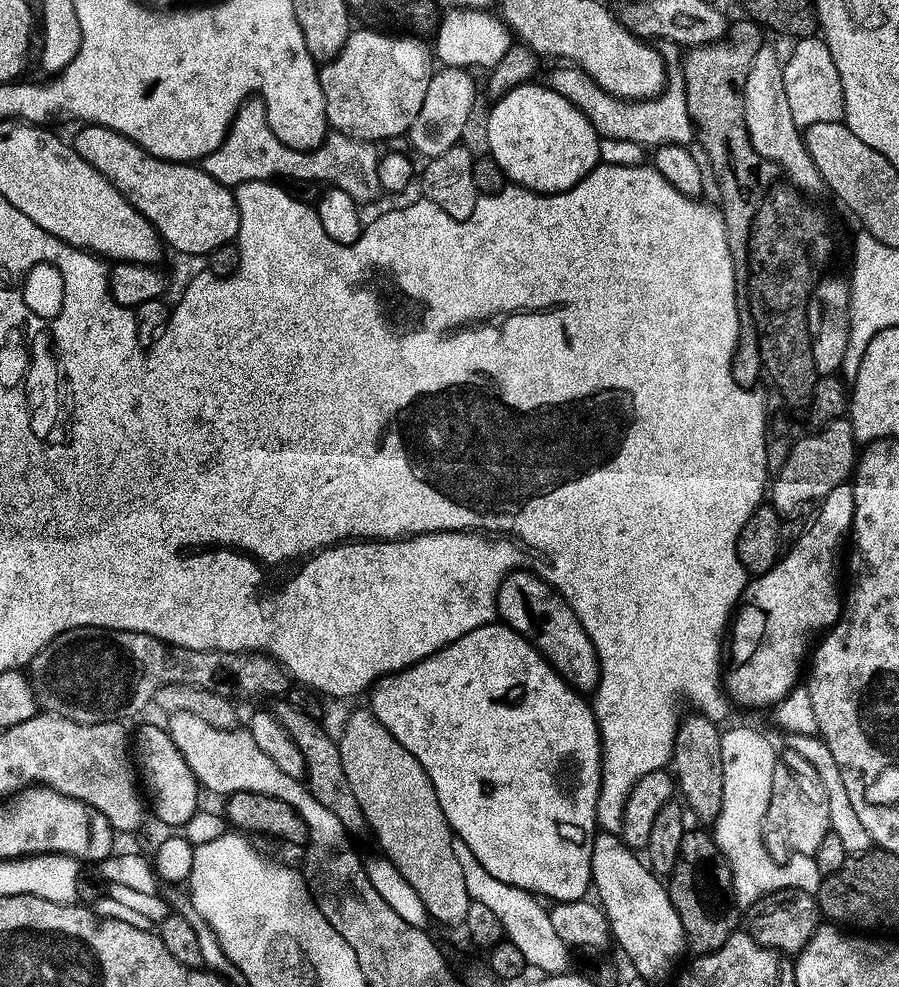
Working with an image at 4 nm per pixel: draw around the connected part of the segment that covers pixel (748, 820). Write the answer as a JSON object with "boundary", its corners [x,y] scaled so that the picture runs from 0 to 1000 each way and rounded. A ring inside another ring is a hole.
{"boundary":[[[814,738],[802,741],[803,756],[803,817],[794,832],[796,857],[814,851],[814,867],[804,868],[811,881],[815,913],[829,922],[843,916],[851,908],[867,901],[890,901],[908,907],[912,902],[915,884],[910,881],[907,868],[889,867],[872,875],[861,871],[862,866],[850,854],[849,834],[857,817],[857,796],[863,775],[865,758],[836,738]]]}

